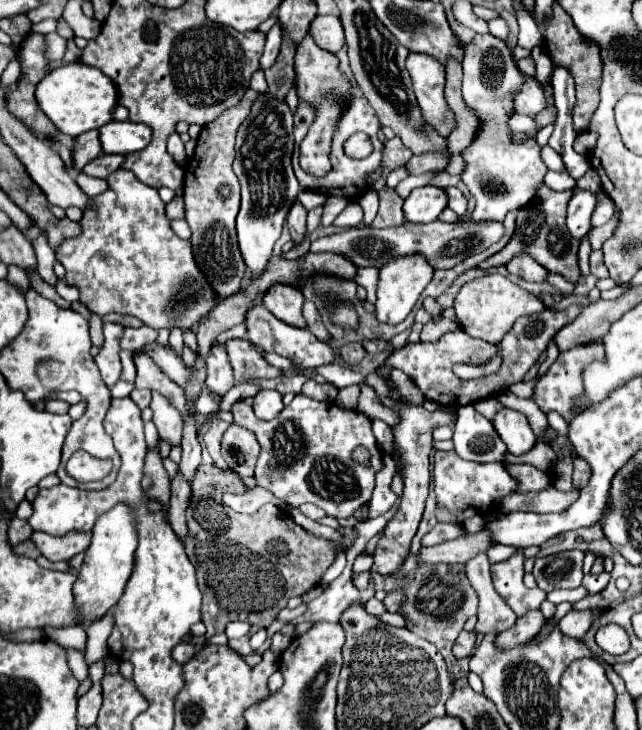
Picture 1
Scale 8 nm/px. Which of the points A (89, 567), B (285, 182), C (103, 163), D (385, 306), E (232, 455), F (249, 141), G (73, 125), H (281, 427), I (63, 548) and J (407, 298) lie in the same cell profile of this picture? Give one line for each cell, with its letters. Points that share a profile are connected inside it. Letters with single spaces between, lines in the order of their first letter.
A
B F
C
D J
E
G
H
I

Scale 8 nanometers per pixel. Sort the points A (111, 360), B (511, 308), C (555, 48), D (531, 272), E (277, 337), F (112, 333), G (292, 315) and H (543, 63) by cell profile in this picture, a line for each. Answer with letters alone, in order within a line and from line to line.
A F
B
C
D
E
G
H

